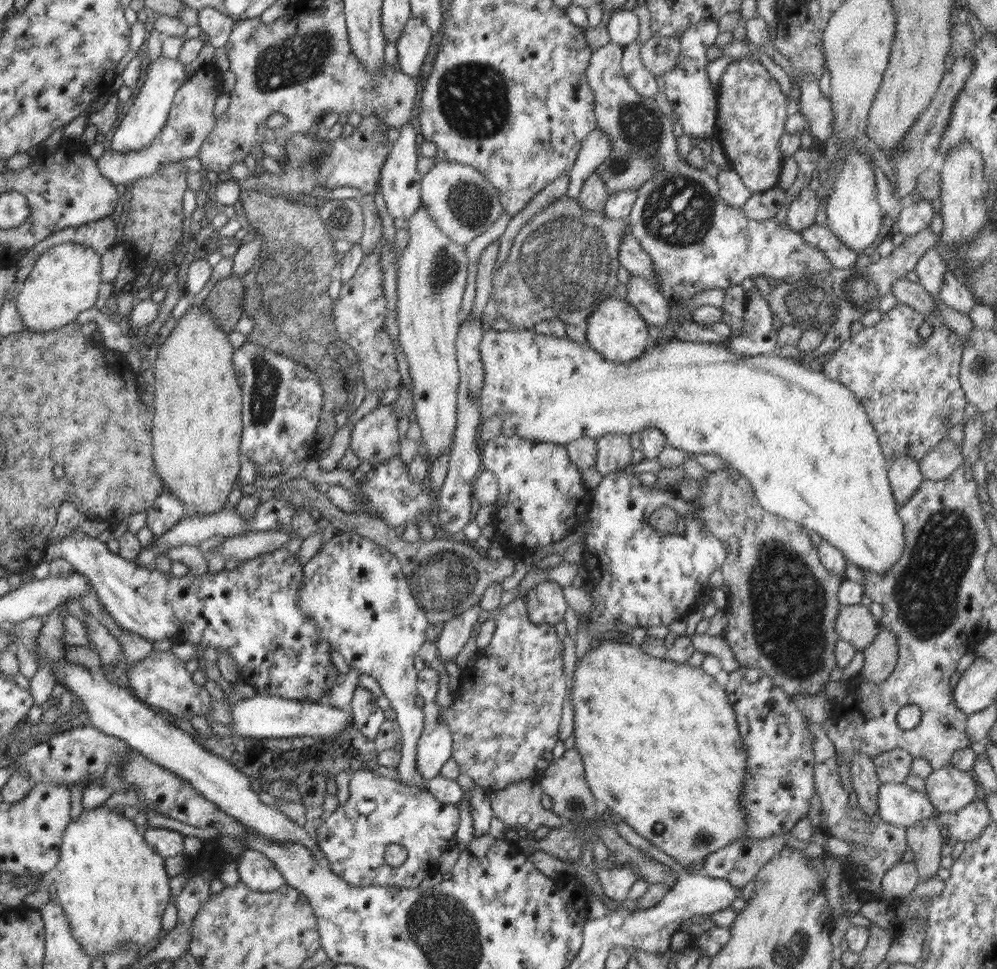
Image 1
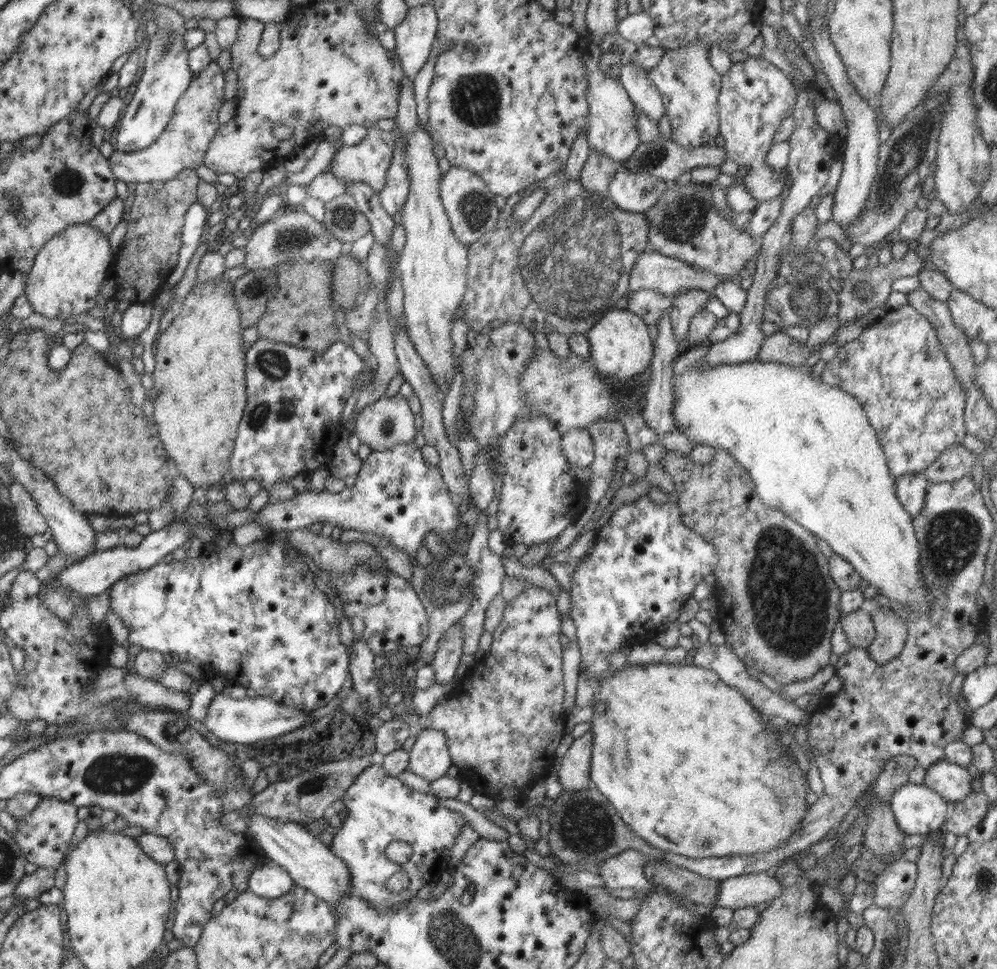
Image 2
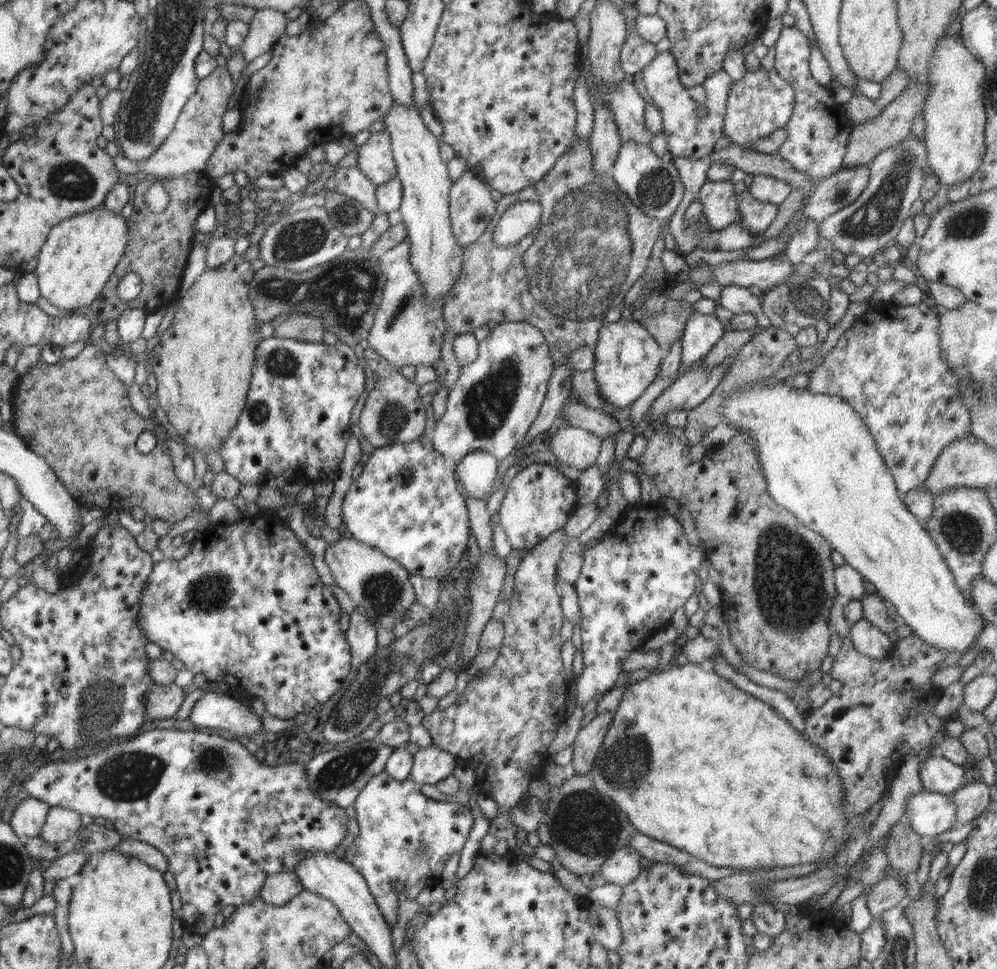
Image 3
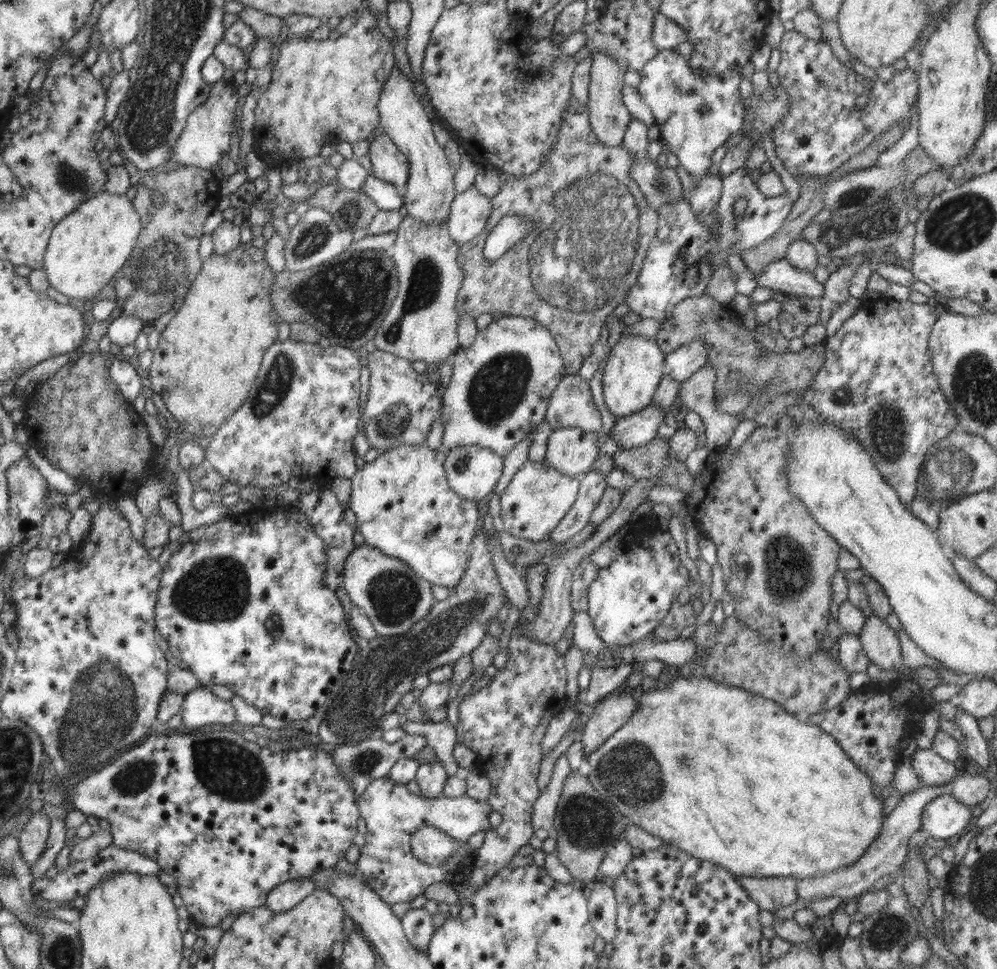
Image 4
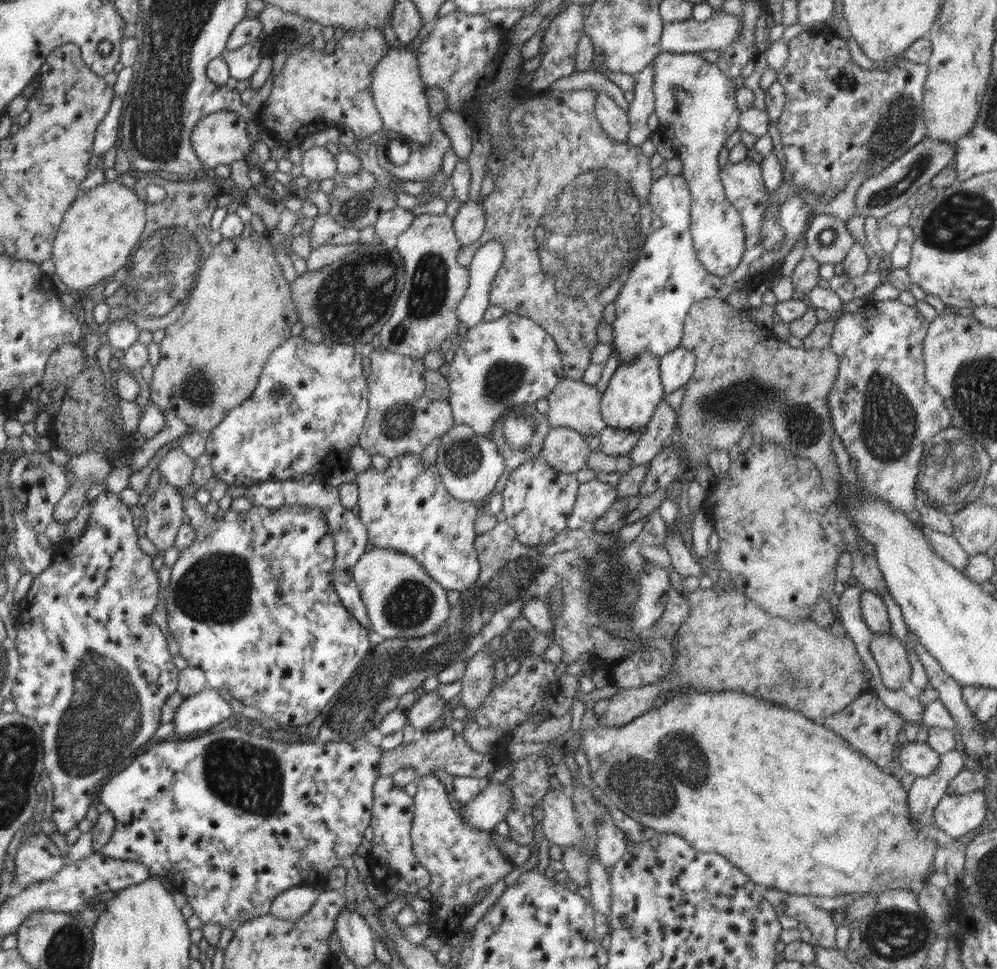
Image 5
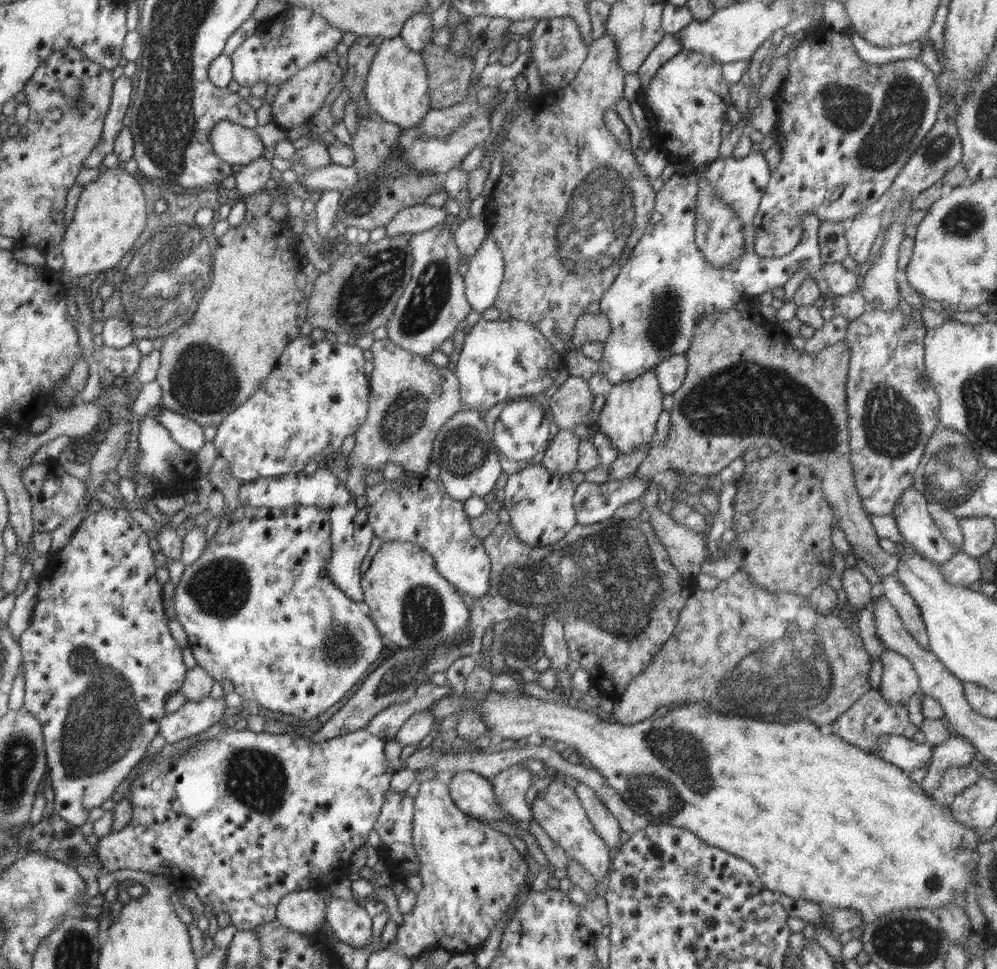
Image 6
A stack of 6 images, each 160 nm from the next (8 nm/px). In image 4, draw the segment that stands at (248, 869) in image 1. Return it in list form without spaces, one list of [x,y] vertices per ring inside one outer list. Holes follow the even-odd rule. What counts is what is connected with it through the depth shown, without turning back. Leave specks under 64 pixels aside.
[[[309,877],[295,878],[277,884],[267,894],[265,906],[274,912],[286,912],[304,900],[315,888]]]

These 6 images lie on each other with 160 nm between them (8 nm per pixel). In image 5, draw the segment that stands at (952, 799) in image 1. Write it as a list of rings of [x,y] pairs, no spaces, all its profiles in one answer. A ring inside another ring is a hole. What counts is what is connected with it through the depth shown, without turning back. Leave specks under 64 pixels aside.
[[[905,742],[898,755],[898,762],[908,774],[915,777],[928,777],[938,769],[940,755],[927,743]]]

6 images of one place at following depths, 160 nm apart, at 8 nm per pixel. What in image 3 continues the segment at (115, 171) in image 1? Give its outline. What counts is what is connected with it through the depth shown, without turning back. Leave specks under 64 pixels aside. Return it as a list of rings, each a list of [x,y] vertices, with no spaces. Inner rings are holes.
[[[217,66],[210,76],[199,79],[196,92],[186,101],[166,140],[163,140],[146,160],[130,160],[118,154],[113,158],[117,170],[126,175],[142,171],[147,175],[152,174],[157,180],[166,177],[178,178],[187,172],[205,170],[212,151],[225,135],[222,129],[222,115],[228,108],[228,100],[233,97],[234,85],[230,73],[224,67]]]

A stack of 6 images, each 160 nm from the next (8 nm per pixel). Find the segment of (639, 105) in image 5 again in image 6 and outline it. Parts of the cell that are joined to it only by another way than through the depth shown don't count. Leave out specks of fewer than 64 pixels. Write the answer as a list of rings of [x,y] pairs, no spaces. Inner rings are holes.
[[[665,33],[663,39],[648,53],[646,60],[637,70],[642,88],[640,95],[644,94],[644,88],[649,86],[649,80],[658,72],[658,69],[682,49],[677,35]]]

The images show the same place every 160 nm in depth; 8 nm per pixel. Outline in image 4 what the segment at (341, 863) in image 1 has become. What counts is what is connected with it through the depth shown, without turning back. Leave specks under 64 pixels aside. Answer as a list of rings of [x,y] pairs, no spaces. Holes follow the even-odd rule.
[[[387,776],[374,780],[358,797],[359,811],[366,822],[366,844],[361,848],[356,864],[369,887],[386,904],[408,904],[423,894],[430,884],[452,880],[459,863],[459,856],[452,855],[438,867],[426,866],[412,853],[409,840],[425,824],[446,832],[452,839],[466,843],[480,830],[490,830],[488,815],[493,808],[486,801],[476,801],[468,795],[458,798],[426,798],[414,795],[406,785],[393,782]]]

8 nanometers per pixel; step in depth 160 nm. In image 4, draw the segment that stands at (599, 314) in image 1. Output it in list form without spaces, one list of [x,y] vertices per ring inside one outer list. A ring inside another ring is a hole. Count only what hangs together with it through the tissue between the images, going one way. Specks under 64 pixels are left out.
[[[622,335],[606,358],[602,376],[603,396],[608,410],[616,418],[630,416],[653,402],[663,375],[664,358],[657,341],[634,335]]]

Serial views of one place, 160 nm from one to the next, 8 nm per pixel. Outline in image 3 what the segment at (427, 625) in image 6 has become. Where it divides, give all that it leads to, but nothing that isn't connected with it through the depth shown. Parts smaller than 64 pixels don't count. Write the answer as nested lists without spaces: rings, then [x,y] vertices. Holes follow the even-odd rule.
[[[342,536],[327,544],[324,562],[332,571],[335,584],[343,588],[357,606],[366,610],[372,622],[382,622],[386,628],[392,630],[405,615],[405,610],[416,601],[414,589],[408,581],[409,572],[397,560],[386,556],[376,547]]]

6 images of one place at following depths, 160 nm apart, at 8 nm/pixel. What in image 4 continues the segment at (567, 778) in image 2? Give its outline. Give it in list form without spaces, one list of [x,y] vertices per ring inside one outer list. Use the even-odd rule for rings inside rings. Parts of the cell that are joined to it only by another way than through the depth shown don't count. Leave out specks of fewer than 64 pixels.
[[[627,690],[617,691],[595,704],[594,714],[586,722],[581,737],[586,759],[634,716],[636,708],[638,701]]]

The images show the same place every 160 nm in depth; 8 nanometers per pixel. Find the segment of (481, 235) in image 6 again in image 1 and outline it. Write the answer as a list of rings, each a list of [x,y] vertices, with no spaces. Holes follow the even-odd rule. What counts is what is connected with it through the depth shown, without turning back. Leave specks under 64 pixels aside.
[[[435,160],[429,172],[422,177],[421,204],[440,231],[452,242],[463,246],[486,232],[500,218],[503,210],[499,192],[478,169],[447,160]]]

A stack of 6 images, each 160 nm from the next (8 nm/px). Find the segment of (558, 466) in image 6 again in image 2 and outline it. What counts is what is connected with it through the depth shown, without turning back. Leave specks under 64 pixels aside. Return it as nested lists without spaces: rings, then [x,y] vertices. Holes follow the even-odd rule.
[[[575,428],[561,435],[561,447],[573,468],[590,466],[595,457],[593,440],[588,429]]]

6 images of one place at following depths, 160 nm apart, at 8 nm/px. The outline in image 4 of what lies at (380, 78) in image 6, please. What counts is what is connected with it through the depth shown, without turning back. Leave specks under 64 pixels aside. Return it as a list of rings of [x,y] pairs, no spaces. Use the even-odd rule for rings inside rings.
[[[396,66],[384,83],[378,101],[379,126],[387,134],[397,149],[406,157],[409,164],[403,205],[409,215],[424,223],[442,223],[449,219],[452,201],[455,197],[454,172],[450,169],[441,144],[433,133],[432,118],[415,95],[413,82]]]

